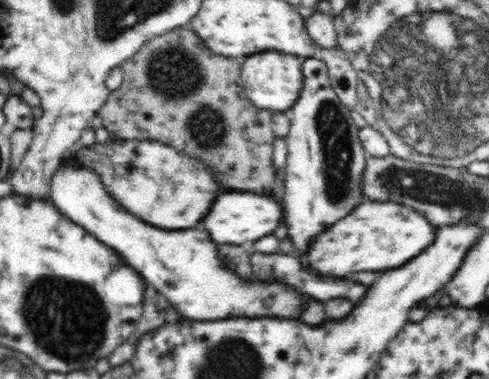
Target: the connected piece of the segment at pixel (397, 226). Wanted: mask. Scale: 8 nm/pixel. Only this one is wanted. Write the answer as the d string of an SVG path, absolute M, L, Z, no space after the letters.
M364 202L318 234L302 254L302 260L318 274L344 278L352 272L376 272L402 266L420 254L434 237L435 227L413 208L397 202Z

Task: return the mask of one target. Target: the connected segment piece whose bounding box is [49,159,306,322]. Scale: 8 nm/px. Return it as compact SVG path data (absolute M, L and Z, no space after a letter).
M76 159L62 160L49 186L50 200L57 209L83 226L100 242L117 250L124 260L147 282L164 294L183 319L214 322L230 319L234 314L248 318L280 316L300 318L304 296L282 284L242 282L234 272L224 270L218 260L216 244L202 230L168 232L149 225L130 214L104 187L92 167L80 165Z

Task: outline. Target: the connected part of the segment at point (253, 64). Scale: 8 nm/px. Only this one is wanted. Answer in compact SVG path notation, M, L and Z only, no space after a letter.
M268 49L260 54L248 56L244 64L241 63L241 82L244 85L246 98L253 103L253 106L258 106L262 110L289 113L296 104L303 85L302 63L302 58L276 49Z

